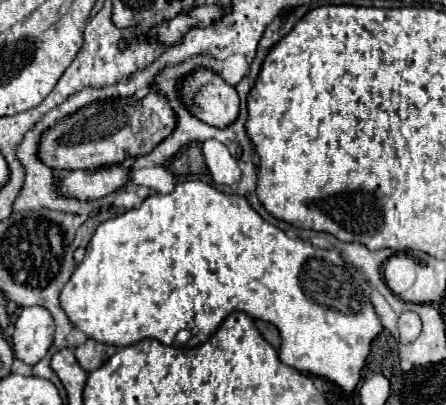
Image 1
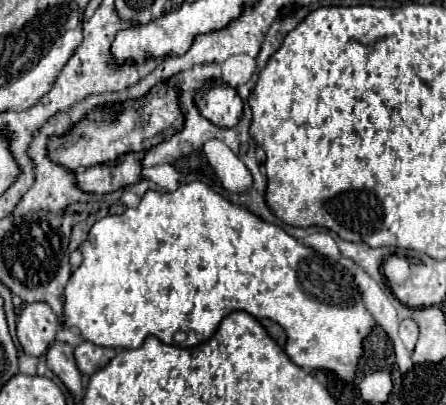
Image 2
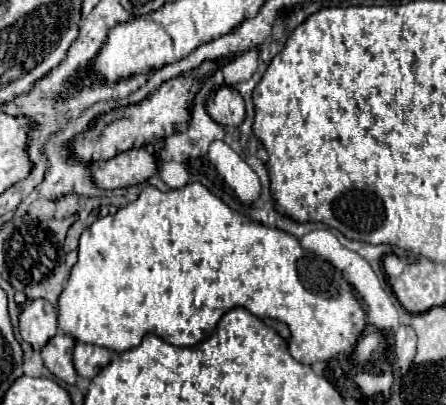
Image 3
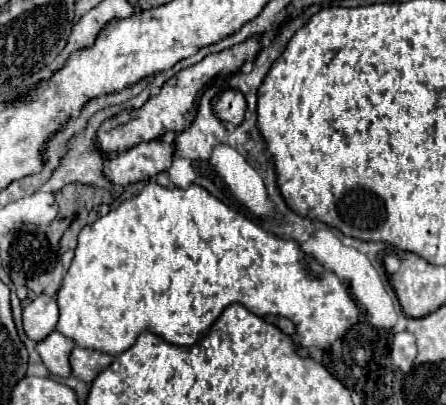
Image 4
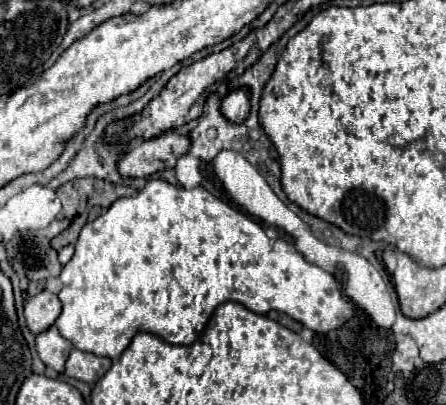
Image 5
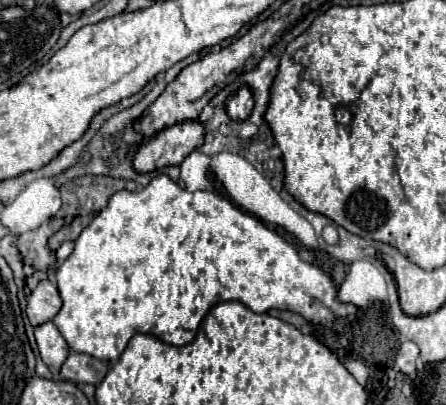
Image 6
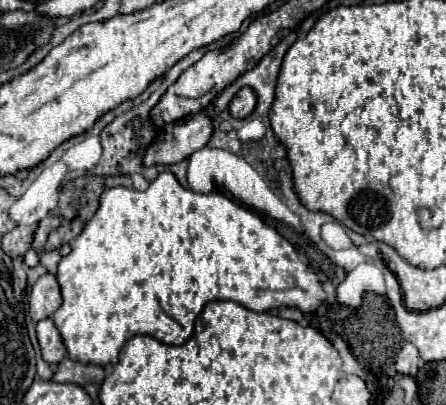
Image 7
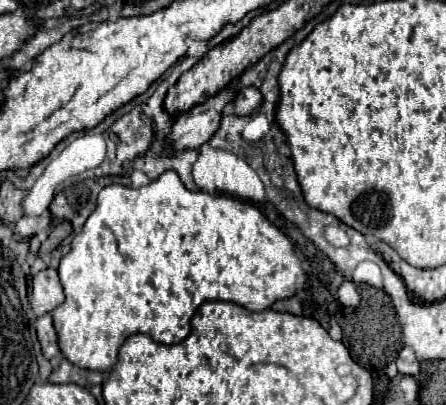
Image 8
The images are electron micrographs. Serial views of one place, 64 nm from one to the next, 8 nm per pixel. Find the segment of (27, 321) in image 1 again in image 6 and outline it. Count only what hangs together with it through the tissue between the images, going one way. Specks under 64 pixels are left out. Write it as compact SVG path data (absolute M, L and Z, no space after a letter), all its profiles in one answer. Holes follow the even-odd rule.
M42 280L28 298L28 320L32 326L40 326L56 316L56 312L62 308L62 298L58 294L58 288L50 280Z

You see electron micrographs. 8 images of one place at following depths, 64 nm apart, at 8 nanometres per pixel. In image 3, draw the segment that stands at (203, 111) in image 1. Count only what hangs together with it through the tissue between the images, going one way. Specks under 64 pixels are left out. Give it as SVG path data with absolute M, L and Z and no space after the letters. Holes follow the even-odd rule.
M230 86L218 88L206 108L212 120L216 120L220 126L238 126L244 120L244 100L240 92Z

